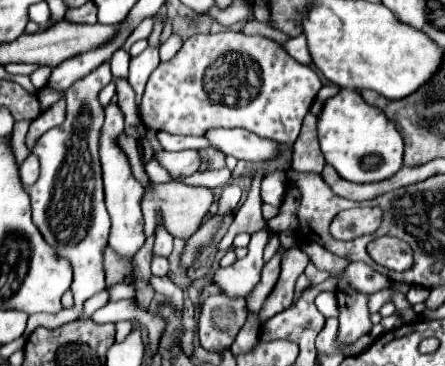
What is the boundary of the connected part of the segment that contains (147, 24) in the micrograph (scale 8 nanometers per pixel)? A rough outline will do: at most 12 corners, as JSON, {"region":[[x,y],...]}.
{"region":[[145,18],[127,38],[125,51],[140,39],[148,39],[154,22]]}

